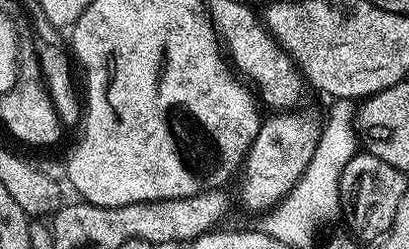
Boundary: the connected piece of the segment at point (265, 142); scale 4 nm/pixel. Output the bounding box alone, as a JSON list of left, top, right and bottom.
[244,111,322,211]

